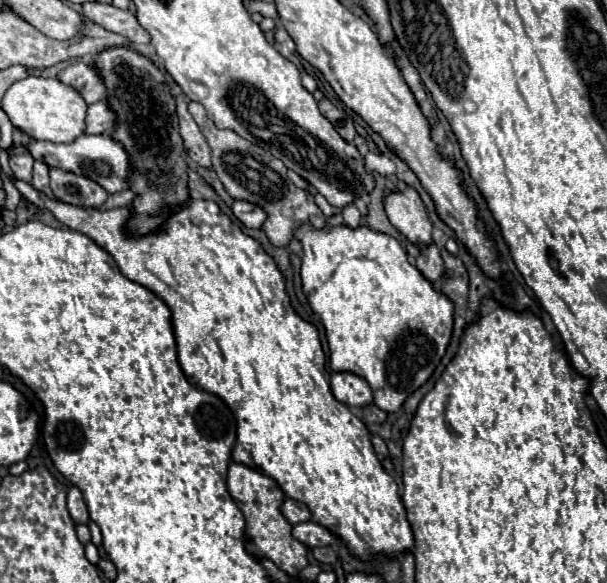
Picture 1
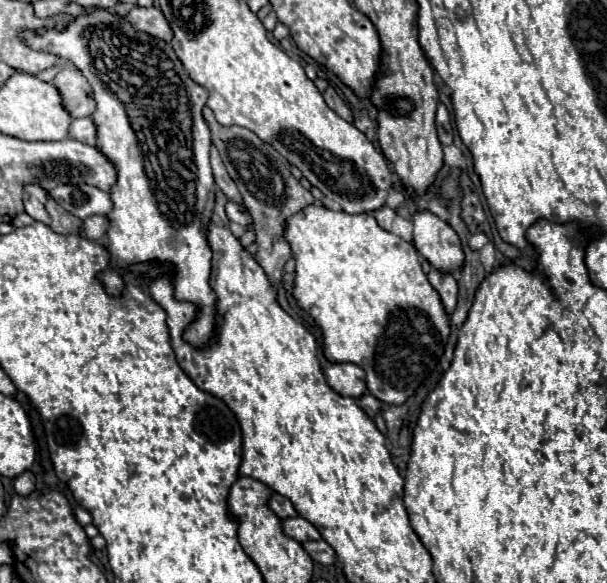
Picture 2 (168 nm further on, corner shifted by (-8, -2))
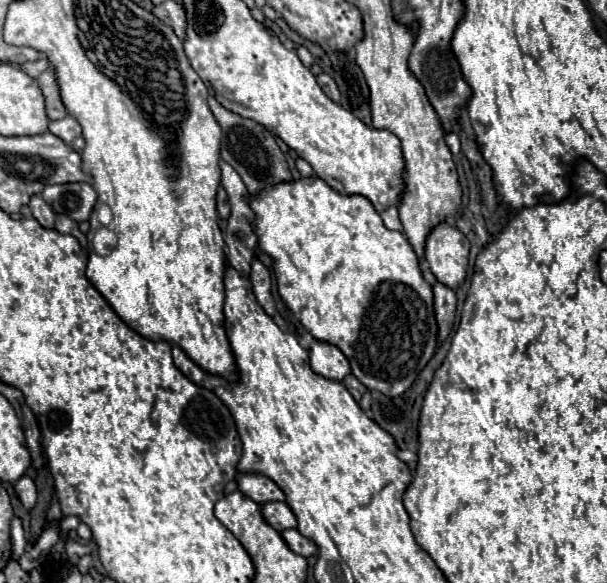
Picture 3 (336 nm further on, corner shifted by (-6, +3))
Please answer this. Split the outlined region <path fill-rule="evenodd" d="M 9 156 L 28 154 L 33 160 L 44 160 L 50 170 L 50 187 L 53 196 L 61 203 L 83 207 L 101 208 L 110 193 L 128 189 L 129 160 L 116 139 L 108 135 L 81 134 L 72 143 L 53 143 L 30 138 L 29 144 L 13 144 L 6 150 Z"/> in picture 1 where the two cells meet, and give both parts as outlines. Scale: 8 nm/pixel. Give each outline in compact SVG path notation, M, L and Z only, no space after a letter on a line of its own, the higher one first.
M81 134L72 143L53 143L30 138L29 144L13 144L6 150L9 156L28 154L33 160L44 160L50 169L62 169L65 172L81 175L101 185L107 193L120 193L128 189L129 160L127 153L116 139L108 135Z
M56 168L50 169L50 187L57 201L84 209L101 208L110 195L92 179Z

